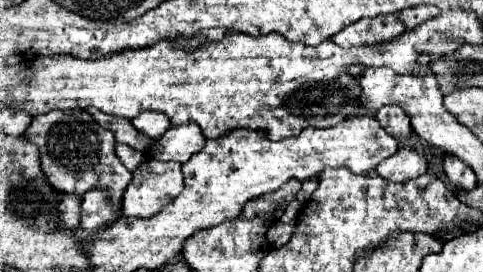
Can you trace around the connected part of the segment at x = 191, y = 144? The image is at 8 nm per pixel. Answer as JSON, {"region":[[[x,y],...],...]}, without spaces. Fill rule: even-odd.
{"region":[[[197,124],[171,126],[159,140],[157,148],[151,148],[149,156],[155,160],[175,160],[187,162],[195,152],[199,152],[205,144],[205,136],[199,132]]]}

